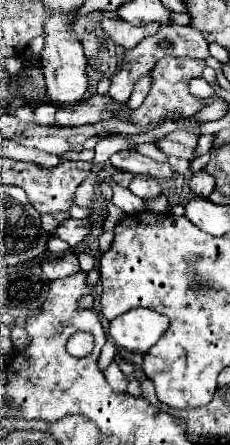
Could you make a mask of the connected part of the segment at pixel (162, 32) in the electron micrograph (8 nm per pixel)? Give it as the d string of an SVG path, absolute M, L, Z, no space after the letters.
M164 26L158 30L158 34L150 36L150 38L144 38L134 50L128 50L126 56L124 56L124 64L122 64L122 70L112 78L112 86L108 90L108 98L116 104L126 104L130 94L132 94L132 88L136 84L136 80L144 74L148 74L154 64L164 58L164 56L184 56L184 58L202 58L206 60L210 56L208 52L208 42L202 38L202 34L192 28L192 26Z

